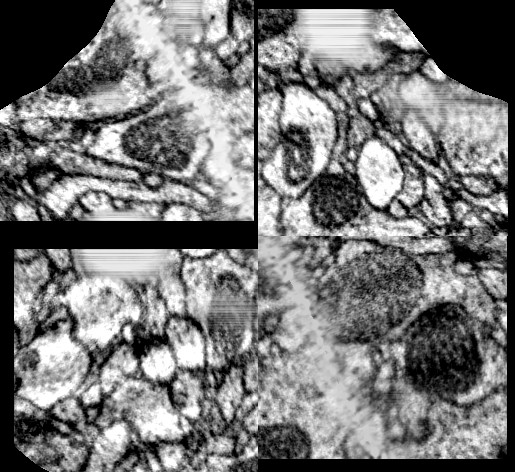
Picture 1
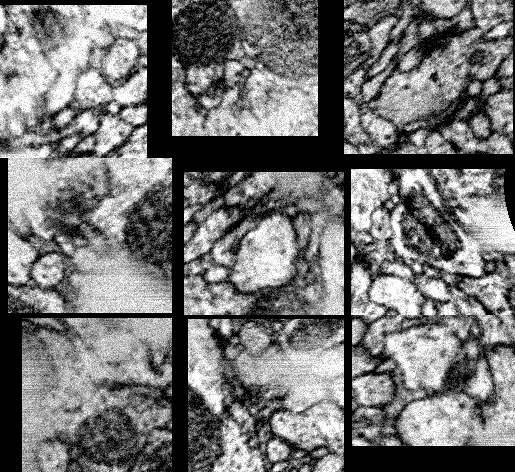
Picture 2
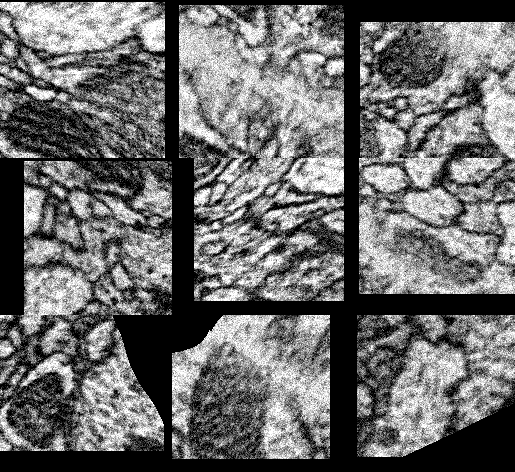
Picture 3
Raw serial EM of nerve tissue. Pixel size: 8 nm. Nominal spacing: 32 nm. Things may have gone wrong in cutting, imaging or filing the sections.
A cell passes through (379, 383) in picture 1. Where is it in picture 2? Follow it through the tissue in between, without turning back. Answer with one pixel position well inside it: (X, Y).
(232, 69)

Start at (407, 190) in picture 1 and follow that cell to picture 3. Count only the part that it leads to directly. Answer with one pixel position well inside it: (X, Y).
(284, 196)

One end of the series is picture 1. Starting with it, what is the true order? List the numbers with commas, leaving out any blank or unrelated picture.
1, 2, 3

